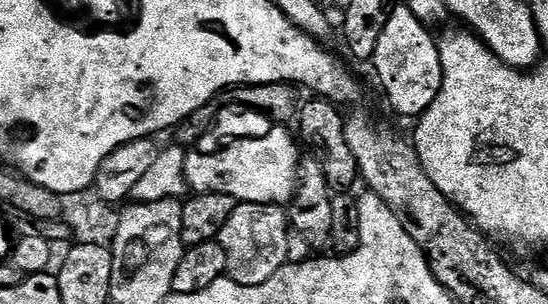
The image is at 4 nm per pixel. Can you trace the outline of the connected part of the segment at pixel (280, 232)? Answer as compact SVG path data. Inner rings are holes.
M237 203L234 214L226 218L218 242L226 252L227 279L242 286L258 286L287 264L286 232L290 227L285 209L279 204Z

